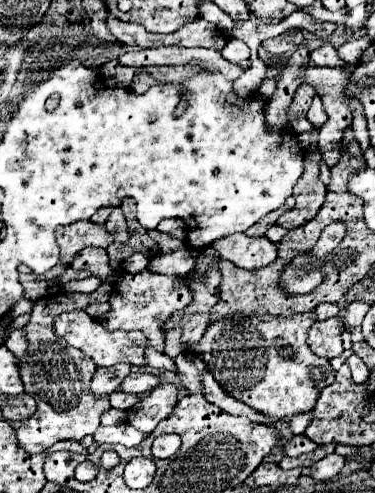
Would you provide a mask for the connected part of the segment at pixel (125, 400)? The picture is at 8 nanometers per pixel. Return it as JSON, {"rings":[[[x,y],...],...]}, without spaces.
{"rings":[[[113,392],[113,396],[109,396],[111,400],[111,406],[113,408],[119,408],[119,410],[129,410],[133,408],[133,404],[139,402],[139,396],[137,394],[125,394],[125,392]]]}

